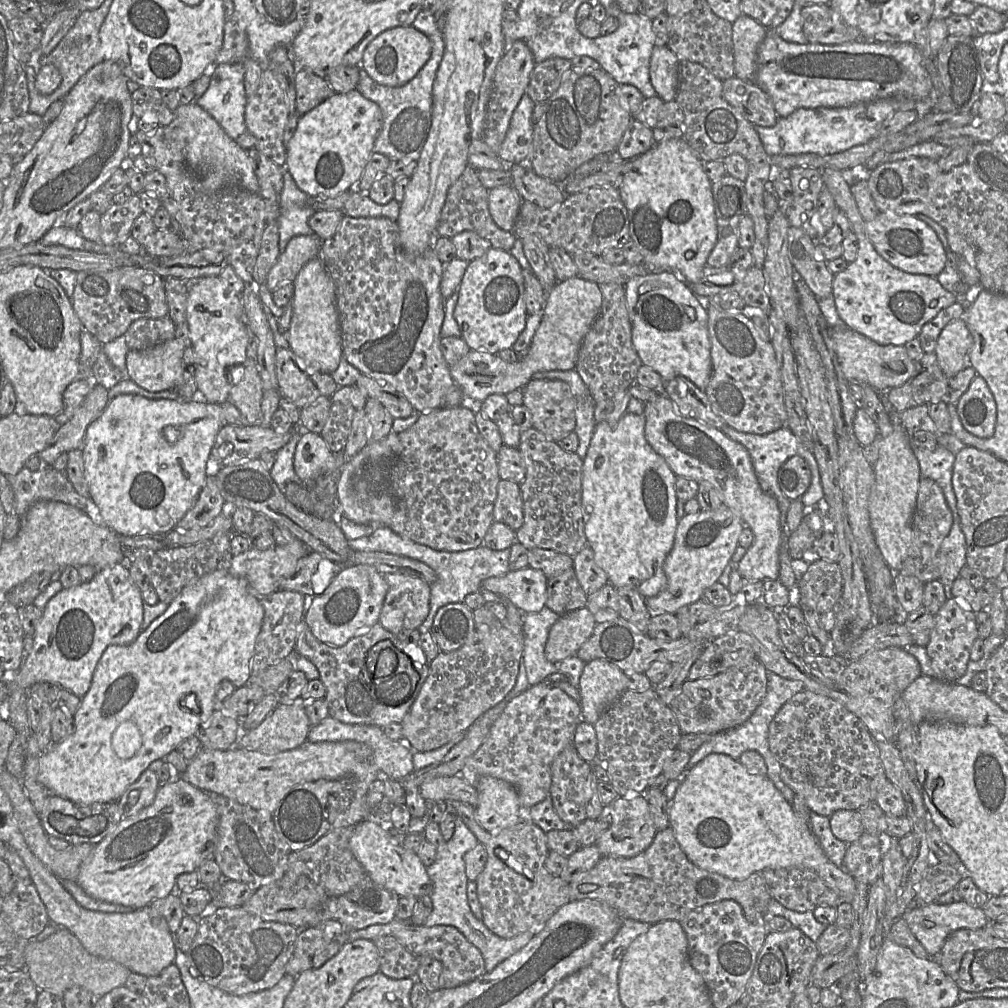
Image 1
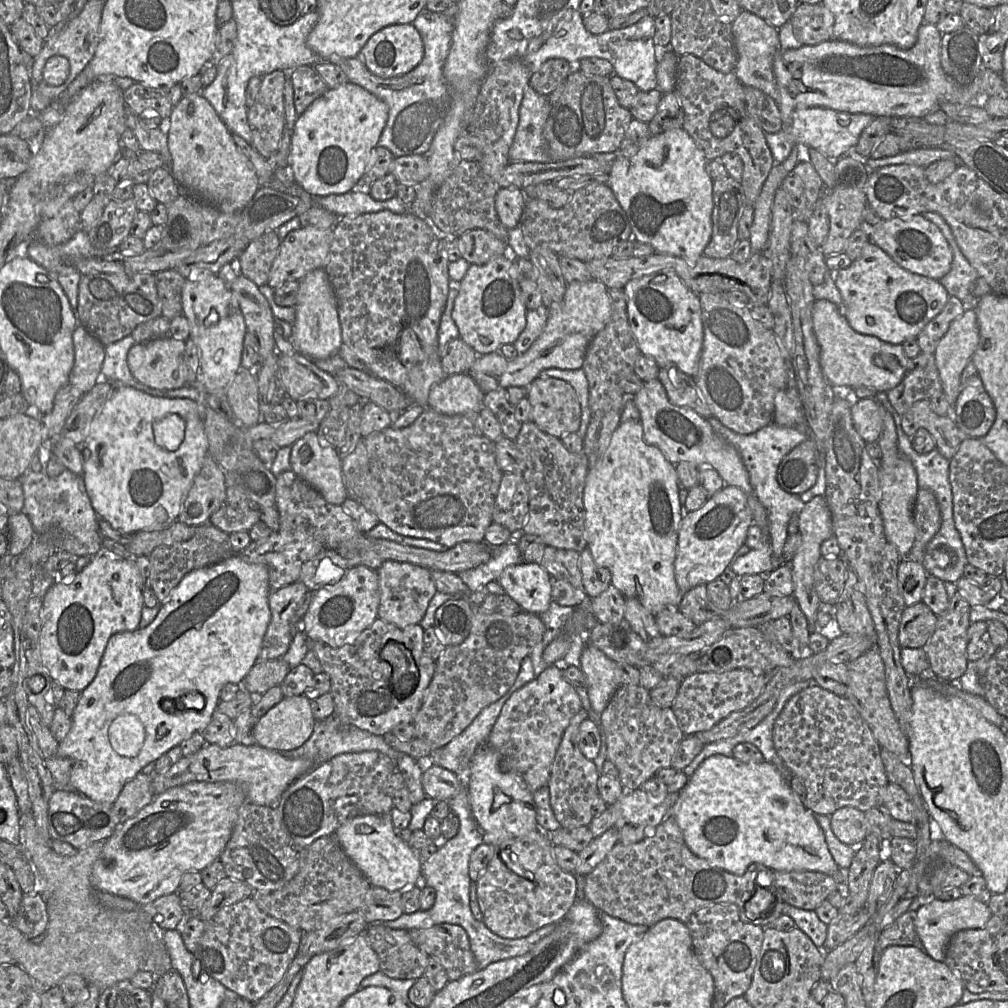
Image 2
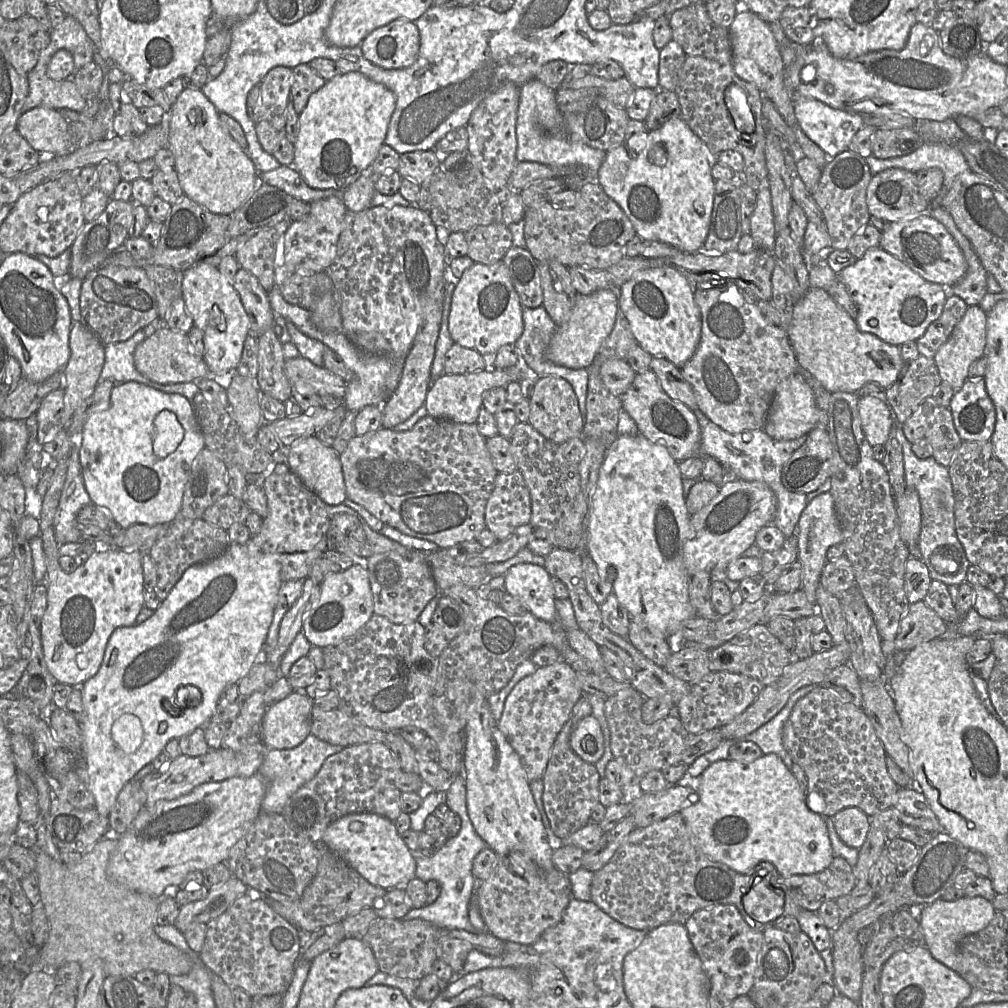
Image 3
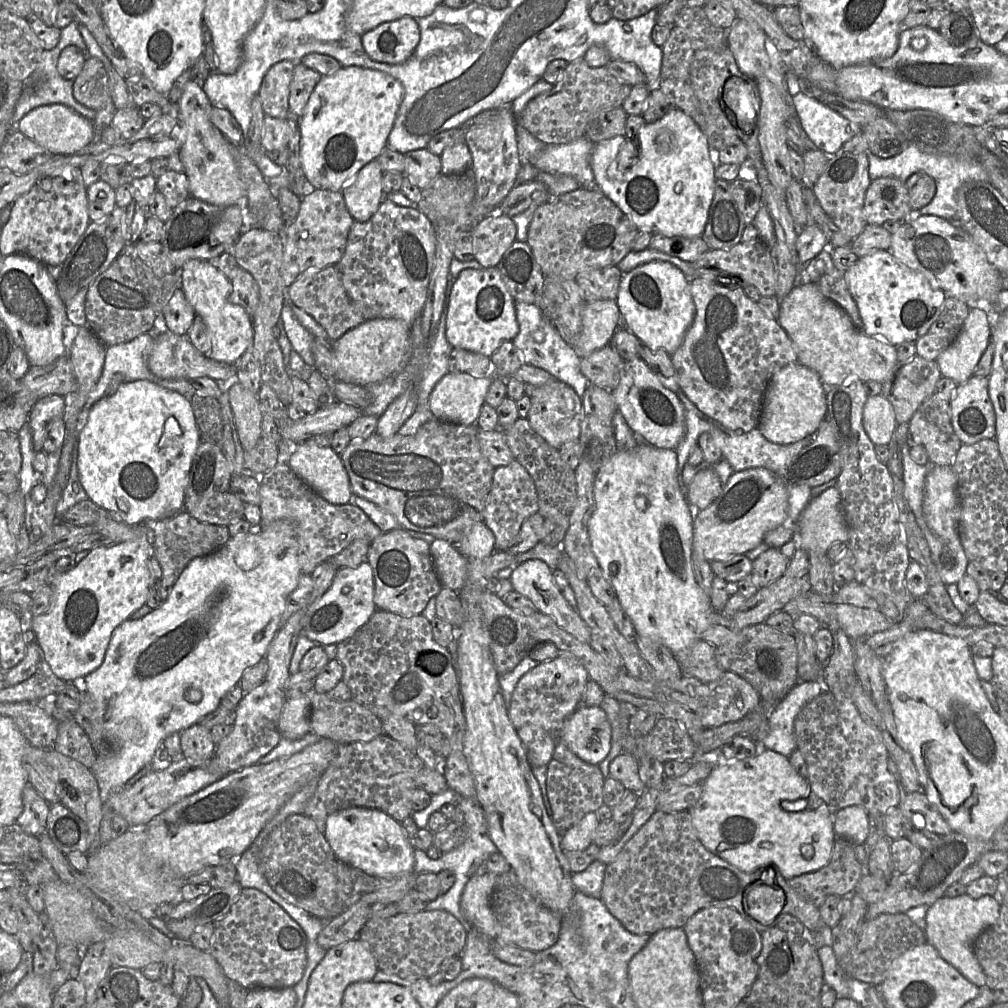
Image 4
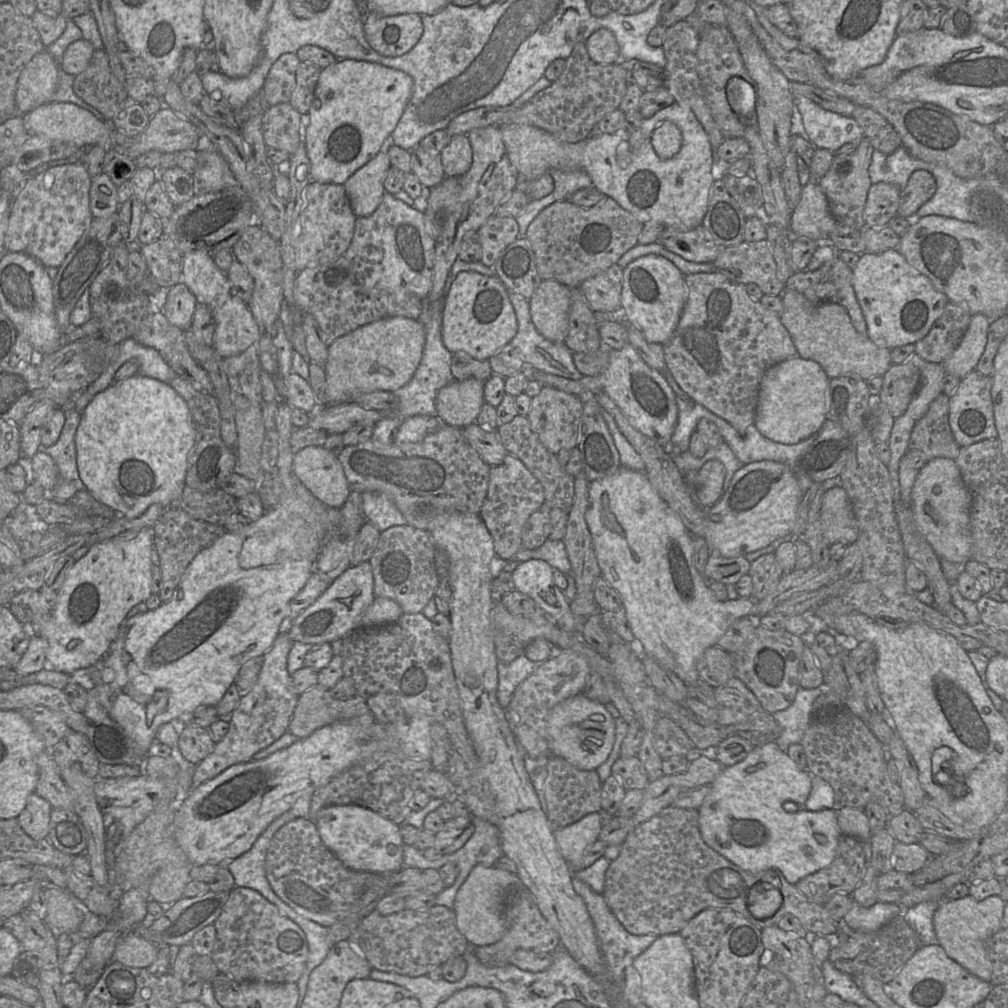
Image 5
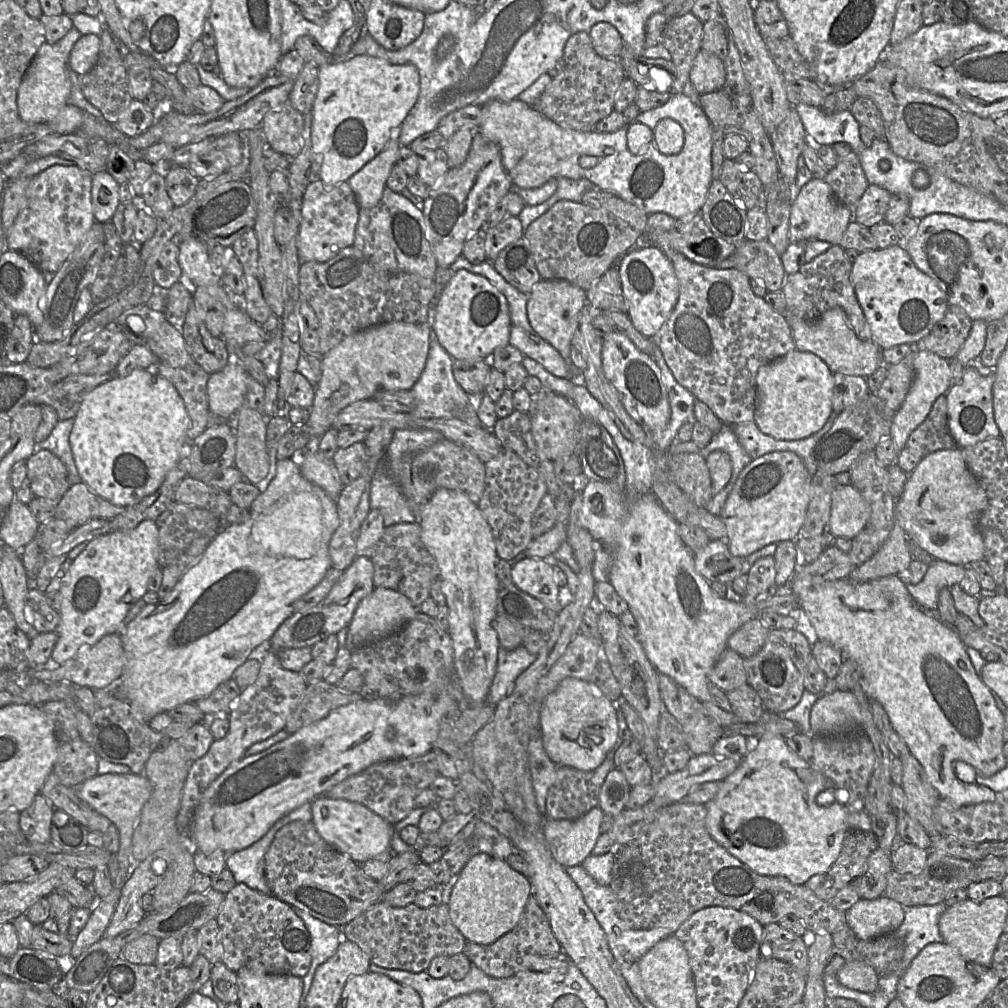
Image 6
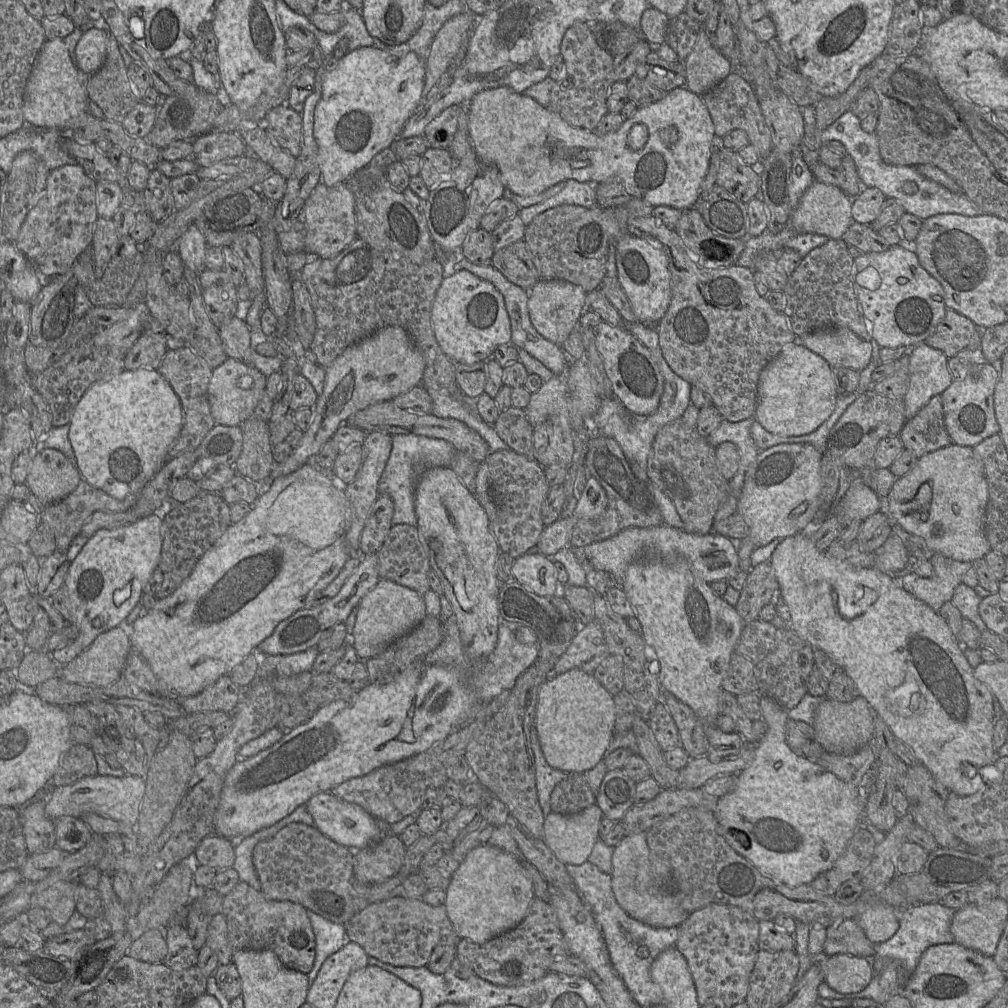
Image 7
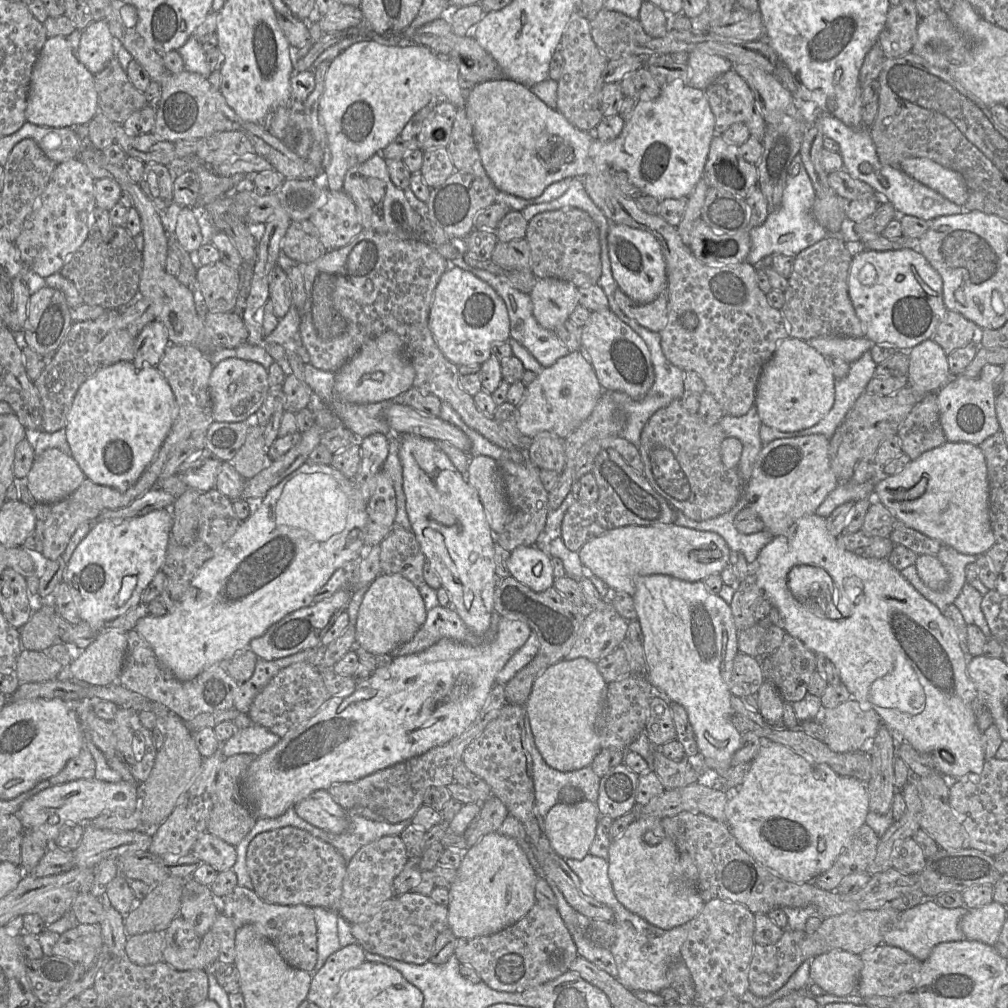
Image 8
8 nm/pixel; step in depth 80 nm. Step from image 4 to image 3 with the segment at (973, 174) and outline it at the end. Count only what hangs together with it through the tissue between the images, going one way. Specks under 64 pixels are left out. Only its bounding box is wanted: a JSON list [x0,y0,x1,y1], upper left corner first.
[866,119,971,194]

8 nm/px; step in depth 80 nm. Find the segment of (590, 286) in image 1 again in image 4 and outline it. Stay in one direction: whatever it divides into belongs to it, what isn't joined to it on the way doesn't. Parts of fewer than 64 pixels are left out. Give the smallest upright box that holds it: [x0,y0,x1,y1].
[572,300,625,359]

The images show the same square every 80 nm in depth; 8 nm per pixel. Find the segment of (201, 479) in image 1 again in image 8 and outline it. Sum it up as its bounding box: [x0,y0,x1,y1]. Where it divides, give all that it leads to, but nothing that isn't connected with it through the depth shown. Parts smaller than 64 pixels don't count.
[65,361,175,492]

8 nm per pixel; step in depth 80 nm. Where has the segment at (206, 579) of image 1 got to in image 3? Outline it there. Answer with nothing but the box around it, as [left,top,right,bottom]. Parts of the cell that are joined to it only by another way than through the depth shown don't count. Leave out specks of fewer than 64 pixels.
[80,539,283,816]

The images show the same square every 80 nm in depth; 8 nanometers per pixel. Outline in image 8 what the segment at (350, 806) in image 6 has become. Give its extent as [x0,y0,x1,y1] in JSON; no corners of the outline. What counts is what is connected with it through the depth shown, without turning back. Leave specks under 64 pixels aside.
[293,790,350,834]

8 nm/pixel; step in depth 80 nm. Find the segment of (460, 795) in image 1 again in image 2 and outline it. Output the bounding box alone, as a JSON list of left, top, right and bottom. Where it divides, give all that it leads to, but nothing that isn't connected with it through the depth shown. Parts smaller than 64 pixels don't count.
[422,765,463,801]

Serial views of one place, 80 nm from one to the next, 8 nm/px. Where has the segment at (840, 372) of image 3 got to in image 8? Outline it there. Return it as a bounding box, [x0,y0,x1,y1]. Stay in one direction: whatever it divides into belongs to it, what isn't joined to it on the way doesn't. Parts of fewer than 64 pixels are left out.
[808,336,872,363]

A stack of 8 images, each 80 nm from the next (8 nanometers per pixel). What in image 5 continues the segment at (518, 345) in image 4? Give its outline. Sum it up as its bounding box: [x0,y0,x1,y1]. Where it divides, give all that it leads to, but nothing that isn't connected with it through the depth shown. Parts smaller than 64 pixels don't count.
[508,292,583,380]

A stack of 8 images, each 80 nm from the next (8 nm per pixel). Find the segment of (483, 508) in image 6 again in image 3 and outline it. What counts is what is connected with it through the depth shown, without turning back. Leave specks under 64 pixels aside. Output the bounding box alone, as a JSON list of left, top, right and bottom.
[485,472,531,541]

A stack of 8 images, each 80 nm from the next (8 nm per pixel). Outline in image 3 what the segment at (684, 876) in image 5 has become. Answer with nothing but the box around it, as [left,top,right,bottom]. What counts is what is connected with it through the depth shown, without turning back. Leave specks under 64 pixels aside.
[591,812,803,933]

